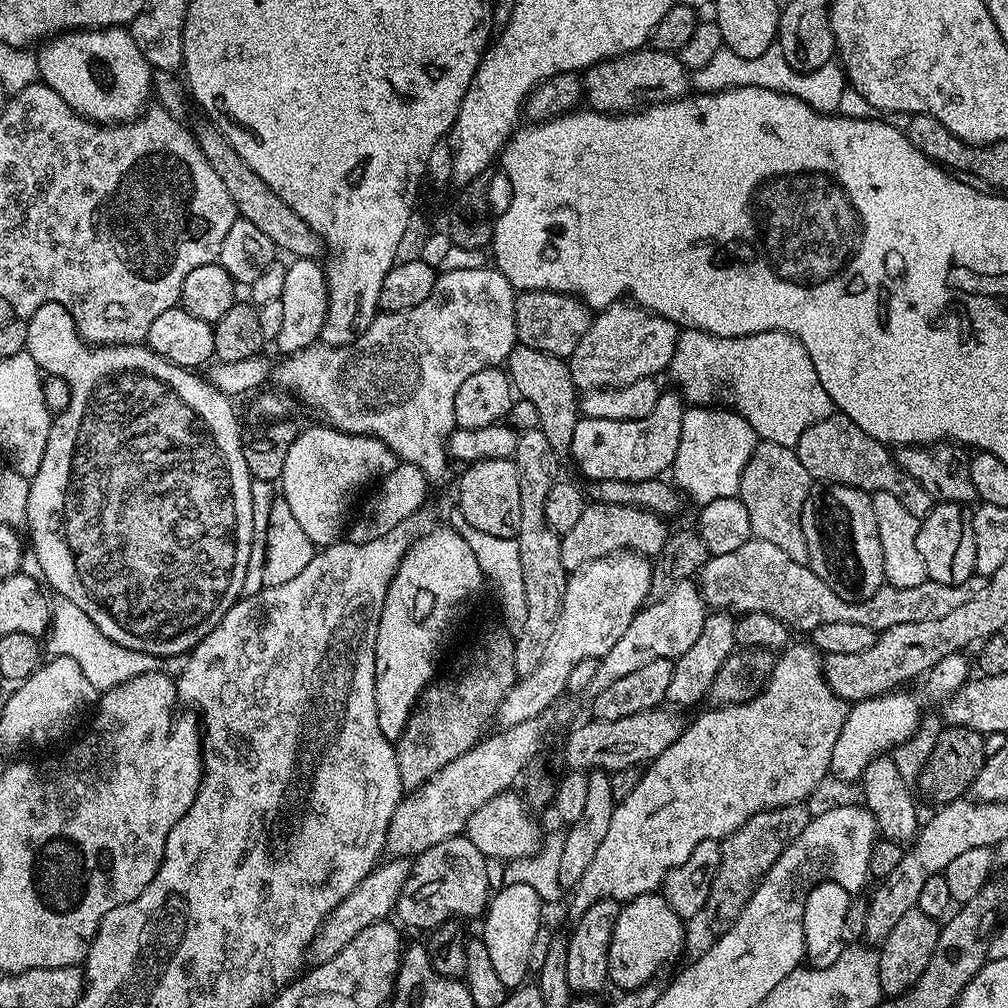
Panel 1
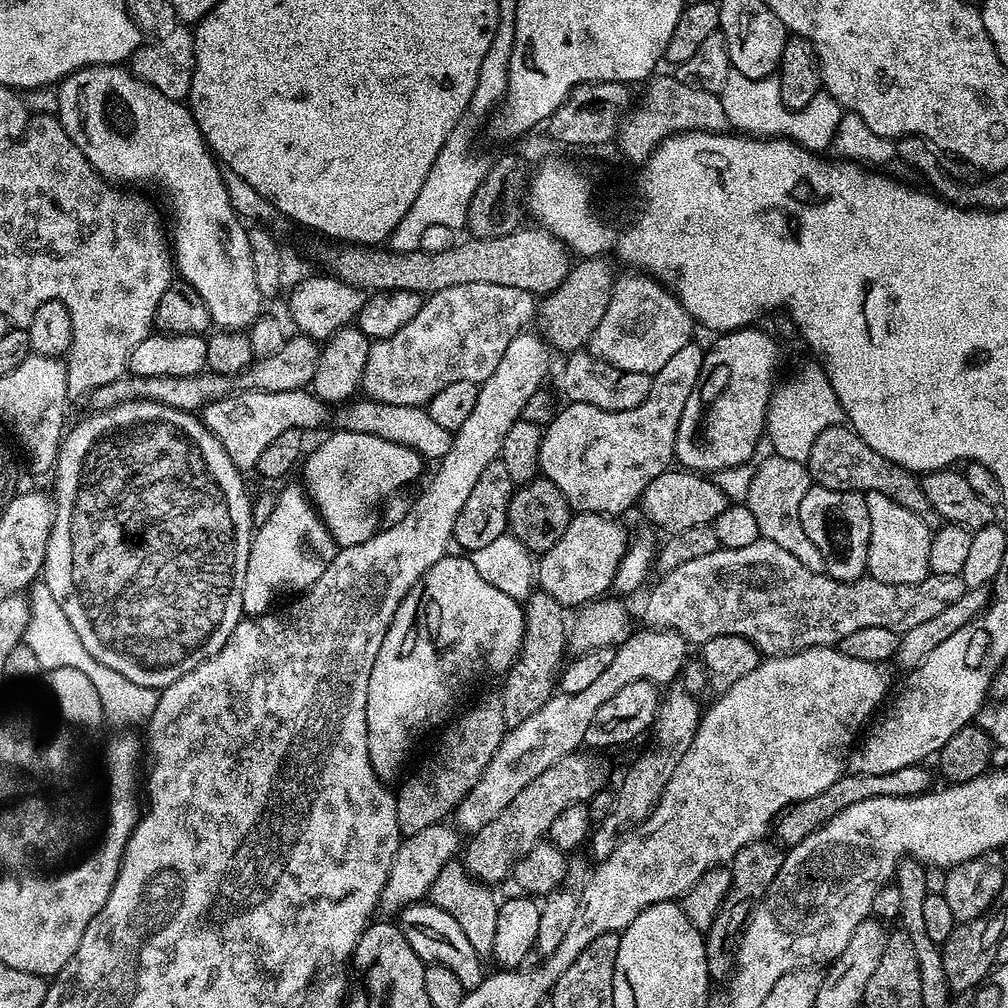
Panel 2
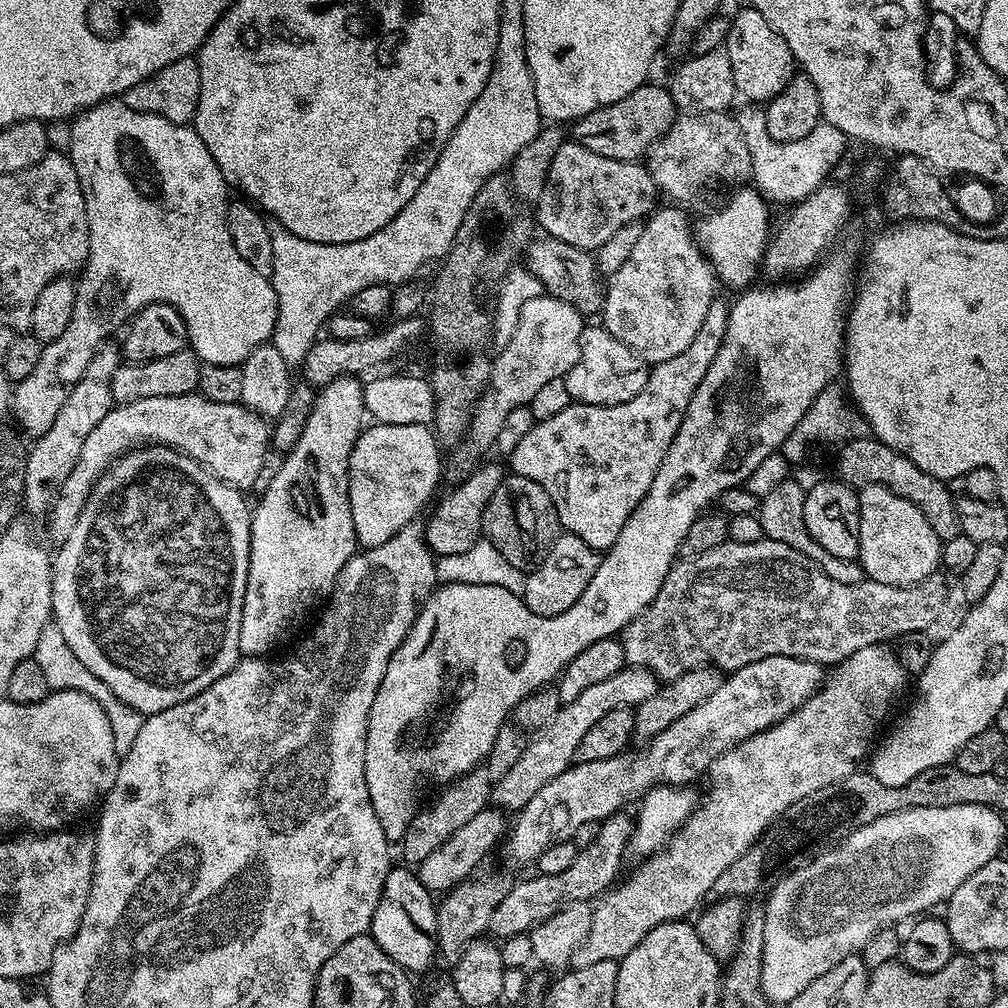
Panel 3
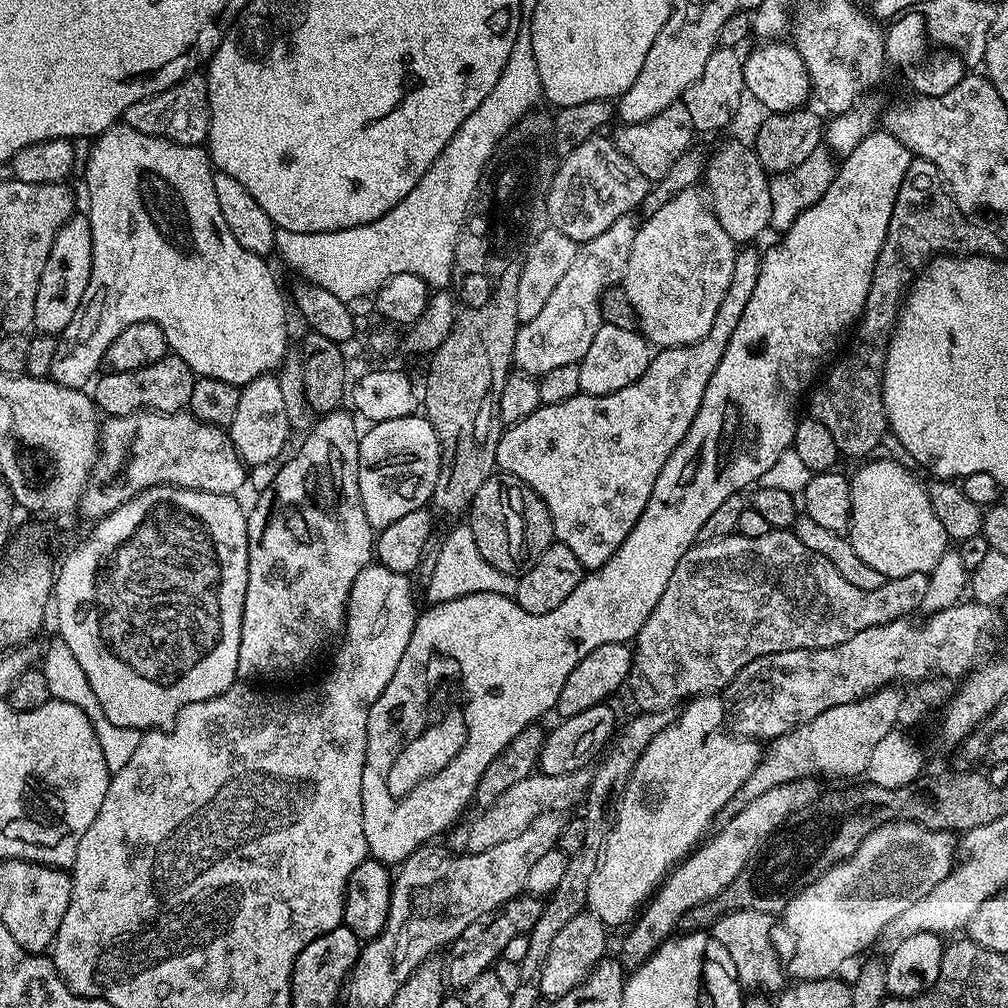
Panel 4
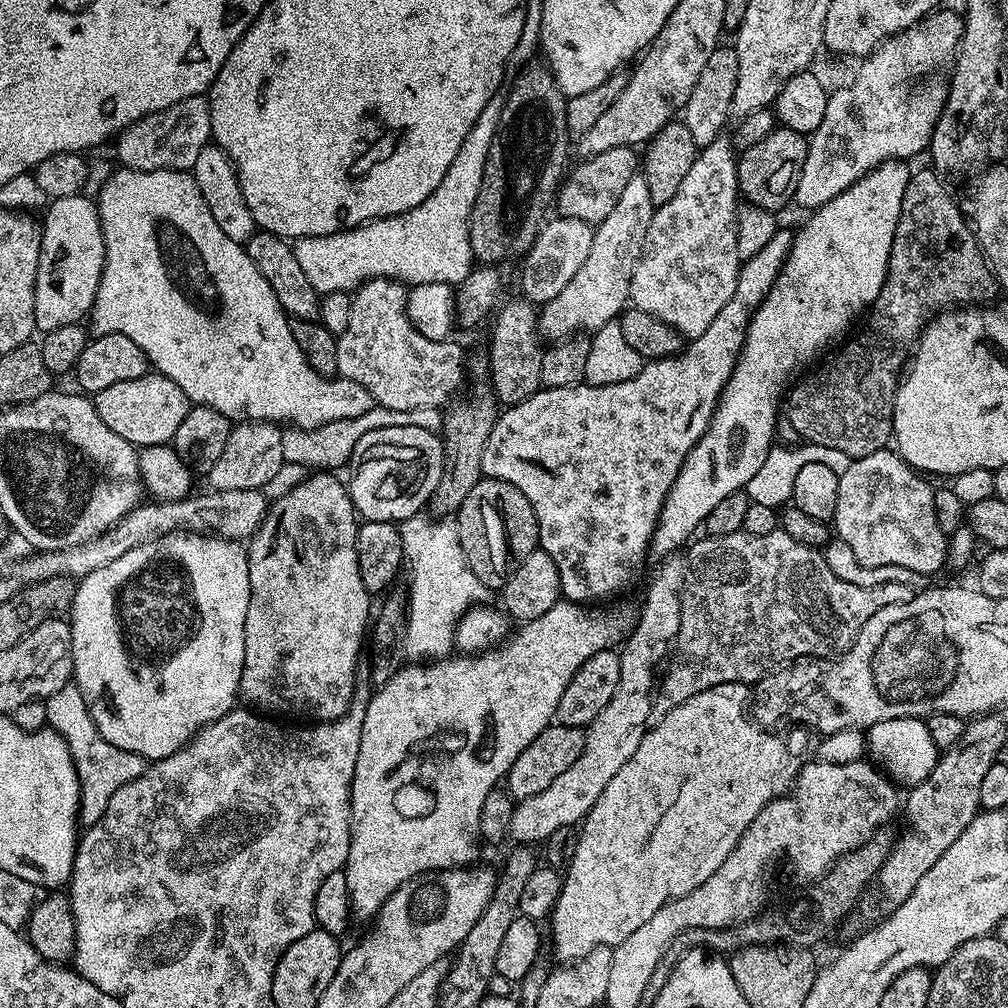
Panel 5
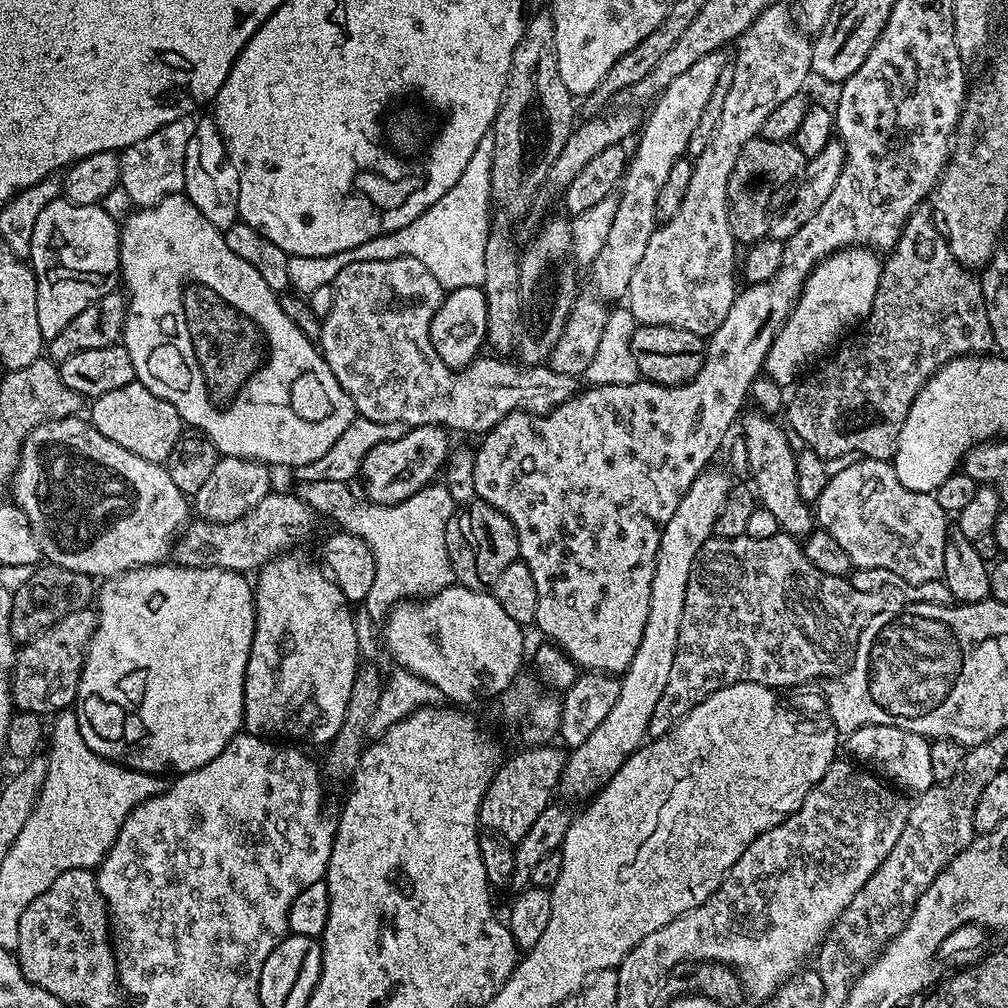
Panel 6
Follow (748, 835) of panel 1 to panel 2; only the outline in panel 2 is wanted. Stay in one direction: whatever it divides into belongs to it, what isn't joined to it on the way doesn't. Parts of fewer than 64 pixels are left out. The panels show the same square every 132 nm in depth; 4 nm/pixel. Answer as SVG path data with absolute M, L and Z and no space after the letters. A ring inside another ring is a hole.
M761 838L753 844L748 844L732 860L732 881L730 890L718 910L714 914L714 922L710 922L706 933L704 945L706 946L706 970L709 981L727 981L731 977L733 968L736 967L736 945L740 939L744 925L748 923L749 915L756 903L770 890L770 882L778 874L786 855L785 849L771 839Z

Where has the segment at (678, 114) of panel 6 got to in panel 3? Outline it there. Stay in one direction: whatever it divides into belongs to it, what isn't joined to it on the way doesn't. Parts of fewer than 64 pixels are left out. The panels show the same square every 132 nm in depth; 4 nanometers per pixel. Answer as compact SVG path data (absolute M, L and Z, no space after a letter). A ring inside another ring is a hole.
M547 294L530 298L530 302L521 306L518 326L512 337L501 347L504 349L494 356L488 384L468 423L462 449L470 459L479 461L479 456L495 445L498 430L502 430L502 422L506 422L510 410L531 405L534 394L538 394L546 382L567 376L580 357L580 335L585 326L585 317L574 305Z

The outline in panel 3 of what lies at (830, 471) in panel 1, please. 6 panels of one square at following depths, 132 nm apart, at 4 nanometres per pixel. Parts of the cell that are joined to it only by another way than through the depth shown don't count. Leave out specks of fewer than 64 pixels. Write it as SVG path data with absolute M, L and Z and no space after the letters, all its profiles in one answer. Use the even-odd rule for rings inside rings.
M875 438L847 441L839 445L837 452L840 453L836 456L835 475L845 484L857 490L877 484L898 494L898 498L906 498L914 502L914 506L922 510L926 522L930 522L934 534L938 534L941 542L960 535L954 492L948 489L951 487L945 481L926 474L926 470L914 466L910 458L906 458L898 450L890 450L890 446Z

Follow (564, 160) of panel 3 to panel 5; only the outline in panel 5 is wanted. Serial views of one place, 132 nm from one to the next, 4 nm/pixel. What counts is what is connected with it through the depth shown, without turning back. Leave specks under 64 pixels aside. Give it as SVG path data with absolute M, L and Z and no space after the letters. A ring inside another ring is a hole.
M615 148L581 159L579 163L573 172L571 169L563 177L554 197L554 208L561 216L578 218L578 222L595 226L604 221L610 210L614 210L626 182L637 175L638 152L636 148Z

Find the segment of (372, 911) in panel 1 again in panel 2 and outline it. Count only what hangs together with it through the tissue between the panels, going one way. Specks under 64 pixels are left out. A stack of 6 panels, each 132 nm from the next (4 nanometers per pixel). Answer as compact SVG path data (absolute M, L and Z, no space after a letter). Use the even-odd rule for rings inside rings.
M448 822L426 826L426 830L418 830L418 834L403 837L396 852L396 860L392 863L392 872L380 892L379 911L384 914L396 914L408 904L423 901L434 886L434 878L442 874L442 866L451 864L457 859L462 848L462 840L460 844L459 838L461 839L457 829Z

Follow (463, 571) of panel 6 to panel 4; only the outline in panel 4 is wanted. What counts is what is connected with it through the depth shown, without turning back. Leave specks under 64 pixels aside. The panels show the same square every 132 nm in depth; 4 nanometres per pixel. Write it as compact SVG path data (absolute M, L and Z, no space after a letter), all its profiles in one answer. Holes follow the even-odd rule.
M497 471L490 478L486 478L482 486L478 486L478 494L474 494L472 503L466 509L466 523L473 531L478 550L486 562L502 572L527 572L538 562L540 555L554 543L552 519L544 499L529 484L523 484L517 476L510 476L506 472Z

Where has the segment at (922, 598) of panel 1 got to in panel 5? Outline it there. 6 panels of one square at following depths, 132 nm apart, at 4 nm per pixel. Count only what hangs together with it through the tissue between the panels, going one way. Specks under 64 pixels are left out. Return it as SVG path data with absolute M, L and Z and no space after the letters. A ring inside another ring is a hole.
M741 530L729 536L703 539L697 539L687 549L682 622L654 693L653 721L670 714L674 706L686 702L686 698L694 698L694 694L702 690L726 682L755 685L757 680L768 675L773 667L772 660L799 662L805 658L835 657L860 627L882 610L882 606L901 604L914 595L911 586L902 582L886 582L882 586L854 586L854 582L842 582L842 578L826 566L823 551L794 542L794 538L782 530L761 536L751 536Z

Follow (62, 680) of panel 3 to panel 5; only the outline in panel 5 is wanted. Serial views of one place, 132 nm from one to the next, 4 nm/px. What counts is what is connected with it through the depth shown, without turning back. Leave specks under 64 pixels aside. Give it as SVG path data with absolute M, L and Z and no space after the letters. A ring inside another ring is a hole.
M69 682L44 701L46 706L47 727L52 728L66 742L70 754L74 758L76 773L80 779L80 815L81 825L87 826L98 822L102 814L106 814L106 806L110 806L110 798L114 798L114 790L126 786L126 782L134 782L146 767L146 761L133 752L118 750L102 734L98 734L98 726L94 726L90 710L76 688Z

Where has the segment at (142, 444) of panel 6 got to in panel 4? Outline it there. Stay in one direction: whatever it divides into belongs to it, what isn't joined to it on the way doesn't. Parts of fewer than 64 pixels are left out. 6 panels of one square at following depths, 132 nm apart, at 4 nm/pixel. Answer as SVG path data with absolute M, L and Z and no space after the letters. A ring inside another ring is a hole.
M175 354L164 356L158 362L147 364L144 368L136 368L133 372L105 371L103 375L95 381L97 384L94 399L97 409L108 418L130 415L141 410L179 413L188 408L190 394L197 379L183 358Z

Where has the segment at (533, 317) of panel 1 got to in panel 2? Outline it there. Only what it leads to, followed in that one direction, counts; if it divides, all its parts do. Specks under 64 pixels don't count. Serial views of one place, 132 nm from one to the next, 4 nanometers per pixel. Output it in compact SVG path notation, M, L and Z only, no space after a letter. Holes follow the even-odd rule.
M604 256L580 258L571 265L568 276L549 296L543 297L538 304L539 335L557 353L567 354L581 351L591 341L606 306L610 306L610 294L614 283L614 271Z

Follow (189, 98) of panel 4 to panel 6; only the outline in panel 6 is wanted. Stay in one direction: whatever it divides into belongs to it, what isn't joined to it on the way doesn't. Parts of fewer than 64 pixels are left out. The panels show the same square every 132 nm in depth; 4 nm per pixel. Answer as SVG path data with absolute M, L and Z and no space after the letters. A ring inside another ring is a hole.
M180 116L174 122L154 130L150 138L142 138L142 142L134 142L134 146L123 149L120 157L120 186L124 187L136 208L155 208L162 198L183 193L184 171L186 170L186 146L190 146L190 138L194 138L196 120L192 116Z

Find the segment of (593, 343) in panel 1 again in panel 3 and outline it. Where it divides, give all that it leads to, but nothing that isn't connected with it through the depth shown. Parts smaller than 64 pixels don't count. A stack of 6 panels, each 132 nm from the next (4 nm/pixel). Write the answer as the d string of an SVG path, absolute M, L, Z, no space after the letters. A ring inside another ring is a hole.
M680 206L668 207L672 208L657 207L643 221L640 237L630 258L626 258L626 262L622 262L622 266L607 281L602 309L602 327L652 366L670 358L678 358L678 354L682 354L682 350L694 342L698 330L702 330L702 322L706 322L706 310L710 310L710 302L718 296L716 272L696 243L690 224L688 228L685 209Z

